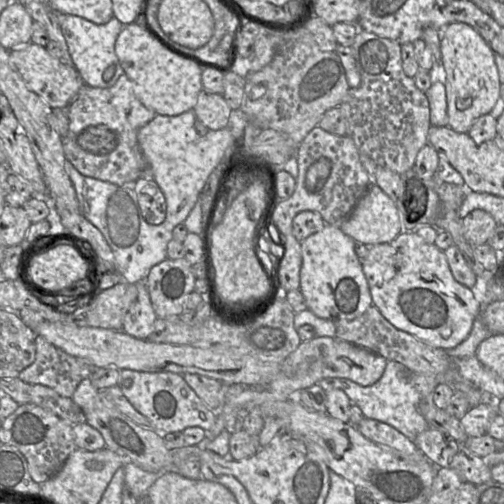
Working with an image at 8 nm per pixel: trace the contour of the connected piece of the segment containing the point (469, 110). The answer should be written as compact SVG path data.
M463 22L451 23L441 31L440 51L445 70L448 126L456 132L468 133L473 123L480 116L490 113L500 99L501 82L495 52L472 26Z

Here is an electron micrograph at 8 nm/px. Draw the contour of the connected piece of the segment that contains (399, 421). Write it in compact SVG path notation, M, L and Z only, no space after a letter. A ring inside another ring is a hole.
M388 360L381 378L370 386L361 386L346 378L335 378L339 384L334 388L342 390L362 411L364 417L384 422L410 440L428 429L428 424L419 412L418 406L422 397L432 395L438 385L437 378L423 374L412 373L399 362Z

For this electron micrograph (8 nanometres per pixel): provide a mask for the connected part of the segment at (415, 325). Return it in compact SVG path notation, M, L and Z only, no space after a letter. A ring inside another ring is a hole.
M401 232L391 242L371 245L368 255L360 260L373 305L394 327L444 350L455 348L468 337L480 312L480 303L470 288L454 279L444 251L434 243L427 243L415 232Z

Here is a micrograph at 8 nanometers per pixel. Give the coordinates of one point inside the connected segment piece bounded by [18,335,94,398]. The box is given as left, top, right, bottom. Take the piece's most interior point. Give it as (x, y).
(52, 367)

